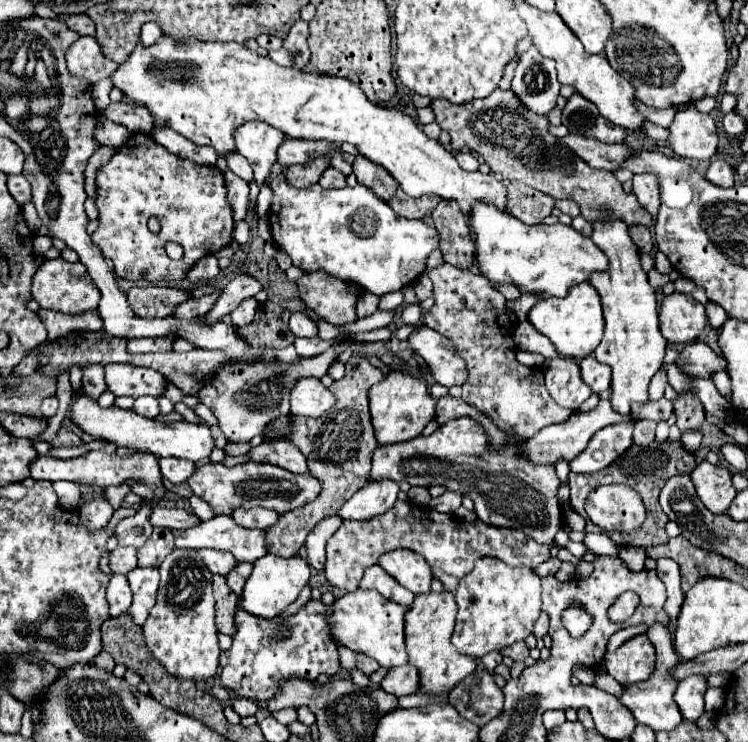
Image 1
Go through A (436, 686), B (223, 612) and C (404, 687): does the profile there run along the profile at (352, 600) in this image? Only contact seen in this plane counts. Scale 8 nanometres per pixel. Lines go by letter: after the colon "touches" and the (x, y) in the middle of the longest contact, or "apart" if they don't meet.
A: touches (404, 636)
B: apart
C: touches (398, 666)

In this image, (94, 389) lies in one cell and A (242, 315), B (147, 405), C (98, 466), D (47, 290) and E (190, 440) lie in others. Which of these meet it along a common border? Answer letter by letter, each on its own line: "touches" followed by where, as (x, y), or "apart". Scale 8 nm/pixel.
A: apart
B: apart
C: apart
D: apart
E: touches (89, 394)

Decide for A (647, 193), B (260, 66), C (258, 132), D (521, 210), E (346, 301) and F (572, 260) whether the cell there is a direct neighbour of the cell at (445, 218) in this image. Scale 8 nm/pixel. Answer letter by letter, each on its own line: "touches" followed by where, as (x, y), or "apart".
A: apart
B: touches (457, 205)
C: apart
D: apart
E: apart
F: touches (474, 252)

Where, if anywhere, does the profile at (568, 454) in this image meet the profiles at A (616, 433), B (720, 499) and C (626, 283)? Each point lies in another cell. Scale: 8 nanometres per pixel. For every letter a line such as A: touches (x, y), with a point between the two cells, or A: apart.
A: touches (593, 434)
B: apart
C: touches (615, 411)

